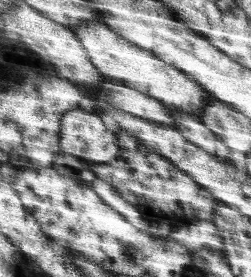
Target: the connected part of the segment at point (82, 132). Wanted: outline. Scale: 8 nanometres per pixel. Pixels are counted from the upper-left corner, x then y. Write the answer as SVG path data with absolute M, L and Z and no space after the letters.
M92 111L68 112L63 119L61 151L98 164L116 161L122 154L119 135Z

